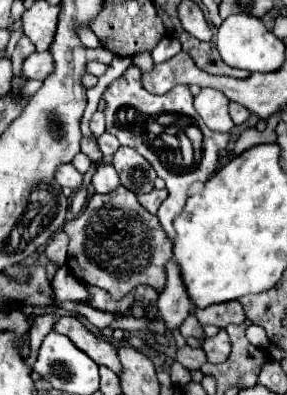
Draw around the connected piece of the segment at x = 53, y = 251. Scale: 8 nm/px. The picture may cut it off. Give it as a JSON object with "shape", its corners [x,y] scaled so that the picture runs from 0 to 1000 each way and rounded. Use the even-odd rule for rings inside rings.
{"shape":[[[213,580],[213,585],[164,615],[157,641],[164,641],[164,651],[171,651],[185,666],[220,671],[220,661],[233,656],[233,620],[240,620],[240,600],[233,600],[233,590]]]}

